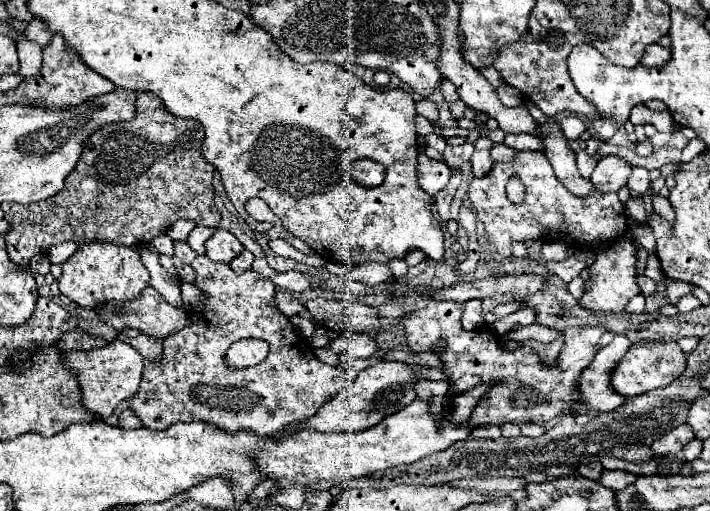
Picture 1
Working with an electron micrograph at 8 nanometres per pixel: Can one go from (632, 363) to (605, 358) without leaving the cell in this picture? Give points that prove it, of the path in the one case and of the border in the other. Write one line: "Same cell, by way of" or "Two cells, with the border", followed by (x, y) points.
Two cells, with the border (627, 399), (614, 389), (612, 385), (612, 371), (617, 362), (624, 358), (624, 355), (626, 355), (631, 346)

